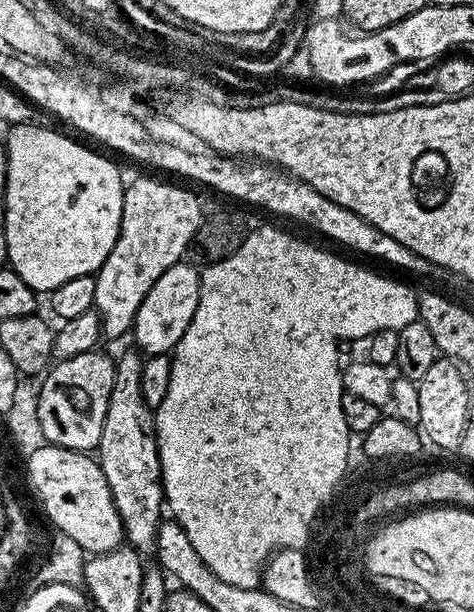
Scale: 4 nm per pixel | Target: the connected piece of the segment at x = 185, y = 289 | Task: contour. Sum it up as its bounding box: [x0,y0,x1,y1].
[130,261,201,356]

